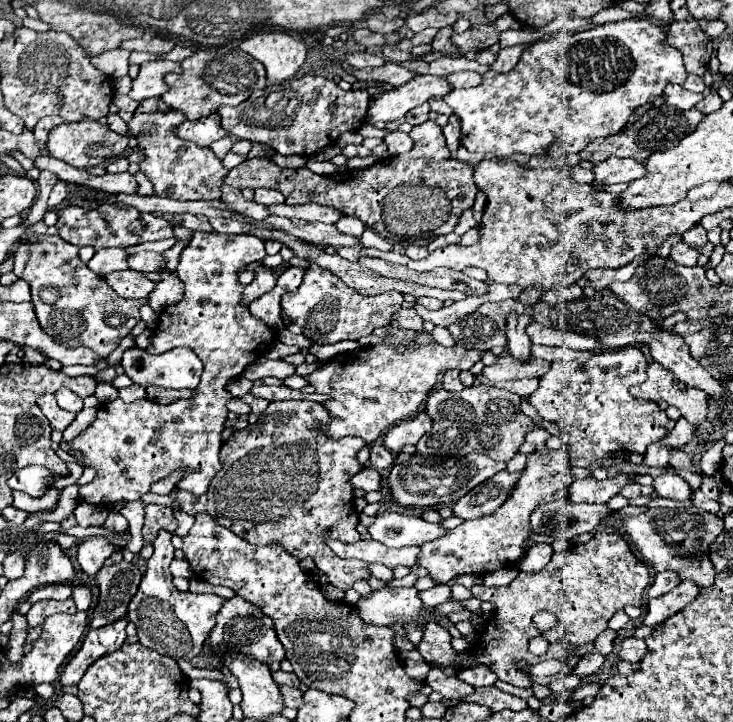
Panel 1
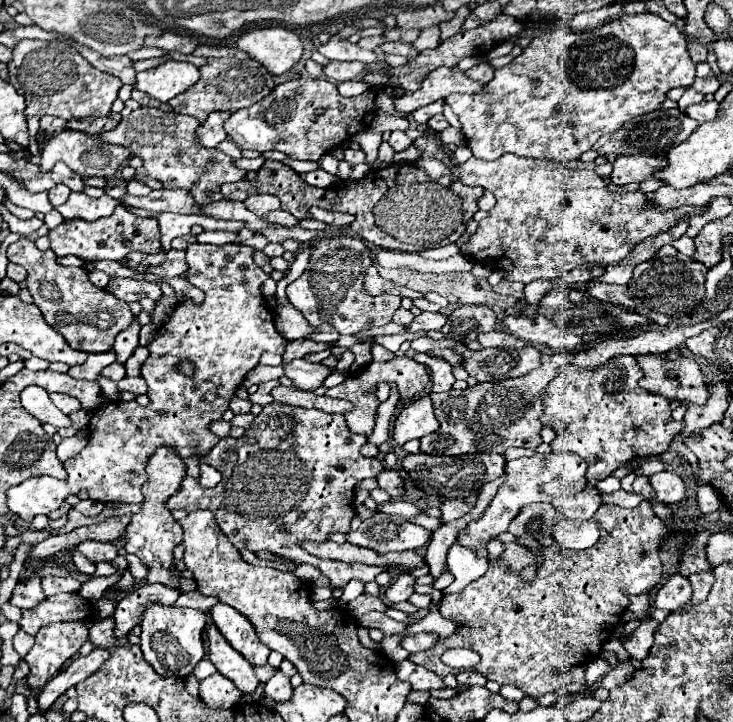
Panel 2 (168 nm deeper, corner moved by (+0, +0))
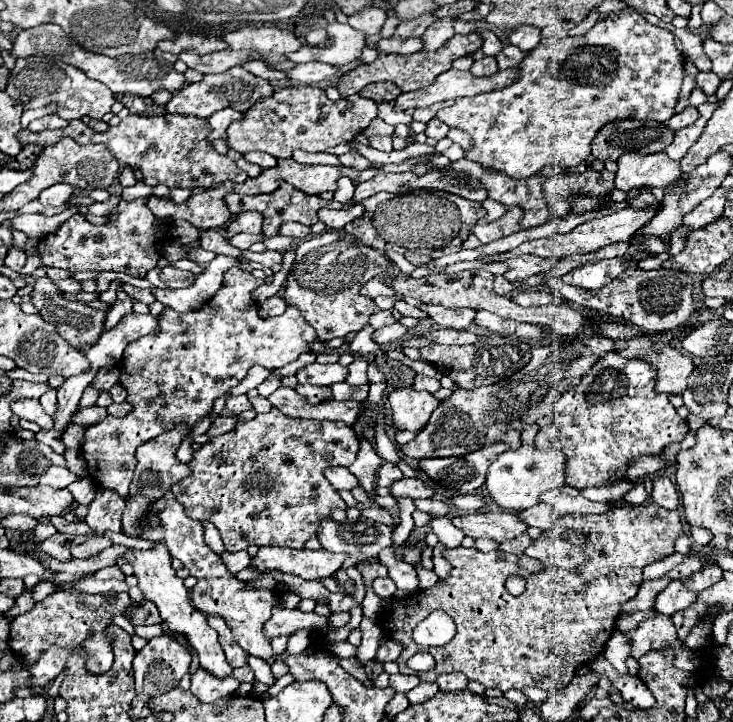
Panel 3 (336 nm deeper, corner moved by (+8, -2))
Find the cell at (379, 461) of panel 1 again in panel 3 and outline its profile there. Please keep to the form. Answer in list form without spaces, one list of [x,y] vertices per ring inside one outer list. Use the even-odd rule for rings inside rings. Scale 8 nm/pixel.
[[[385,462],[381,468],[379,468],[379,474],[377,474],[377,486],[385,486],[389,488],[393,480],[399,480],[403,474],[401,470],[395,466],[395,464],[389,464]]]

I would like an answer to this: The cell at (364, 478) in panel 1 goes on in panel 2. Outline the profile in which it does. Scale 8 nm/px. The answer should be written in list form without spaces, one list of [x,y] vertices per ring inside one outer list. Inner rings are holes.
[[[383,470],[379,476],[377,476],[377,488],[385,490],[391,498],[397,498],[397,496],[403,496],[403,480],[401,476],[395,472],[395,470]]]

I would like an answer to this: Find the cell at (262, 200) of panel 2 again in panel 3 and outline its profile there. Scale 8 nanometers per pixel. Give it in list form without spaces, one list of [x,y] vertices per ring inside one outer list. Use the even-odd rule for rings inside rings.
[[[243,212],[239,216],[235,216],[229,226],[227,226],[227,234],[235,236],[239,232],[247,232],[247,234],[261,234],[261,224],[263,218],[259,216],[259,212]]]

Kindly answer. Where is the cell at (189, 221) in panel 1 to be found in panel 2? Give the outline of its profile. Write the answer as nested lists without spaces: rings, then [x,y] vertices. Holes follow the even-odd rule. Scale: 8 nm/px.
[[[203,232],[203,242],[221,246],[221,244],[237,242],[237,234],[235,232]]]

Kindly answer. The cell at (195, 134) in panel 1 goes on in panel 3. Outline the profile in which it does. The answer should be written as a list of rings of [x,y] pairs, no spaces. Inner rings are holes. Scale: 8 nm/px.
[[[223,108],[219,112],[215,112],[211,118],[209,118],[209,124],[211,124],[211,134],[209,134],[209,142],[215,142],[217,138],[223,138],[225,132],[227,132],[227,126],[235,120],[243,118],[243,112],[237,112],[233,108]]]

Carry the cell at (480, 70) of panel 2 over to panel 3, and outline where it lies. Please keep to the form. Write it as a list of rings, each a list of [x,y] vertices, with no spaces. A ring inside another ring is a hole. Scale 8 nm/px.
[[[485,56],[481,60],[475,60],[471,66],[471,72],[475,76],[491,76],[497,72],[497,60],[493,56]]]

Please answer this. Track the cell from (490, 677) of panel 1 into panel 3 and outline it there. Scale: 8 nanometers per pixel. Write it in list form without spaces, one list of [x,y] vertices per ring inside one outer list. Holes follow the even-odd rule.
[[[451,672],[451,674],[441,674],[437,678],[437,686],[443,692],[459,692],[467,688],[467,678],[459,672]]]

